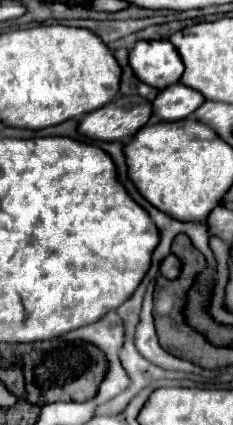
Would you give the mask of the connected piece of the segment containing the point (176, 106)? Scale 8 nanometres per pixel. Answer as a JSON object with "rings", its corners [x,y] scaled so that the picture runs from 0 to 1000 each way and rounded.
{"rings":[[[781,195],[730,200],[678,219],[661,233],[661,280],[678,285],[764,285],[824,271],[884,233],[858,214],[798,205]]]}

